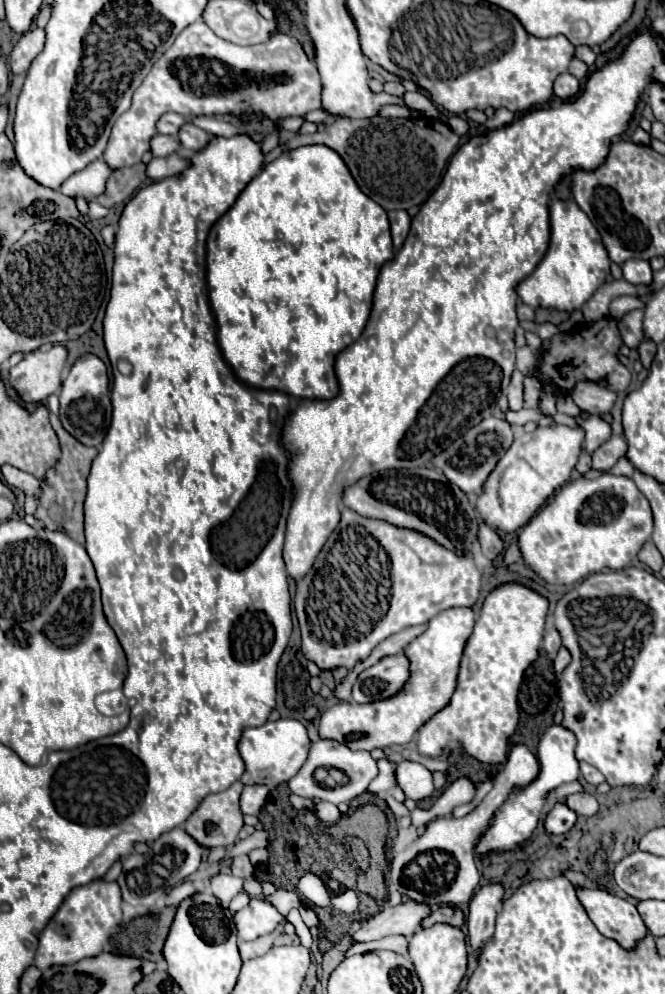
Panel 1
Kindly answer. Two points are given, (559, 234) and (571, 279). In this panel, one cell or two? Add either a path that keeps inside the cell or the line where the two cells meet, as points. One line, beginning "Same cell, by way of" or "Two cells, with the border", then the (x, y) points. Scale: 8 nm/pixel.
Same cell, by way of (565, 247)

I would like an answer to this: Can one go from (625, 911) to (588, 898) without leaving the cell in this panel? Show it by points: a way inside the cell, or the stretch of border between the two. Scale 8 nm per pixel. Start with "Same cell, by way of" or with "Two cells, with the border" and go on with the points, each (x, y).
Same cell, by way of (612, 907)

